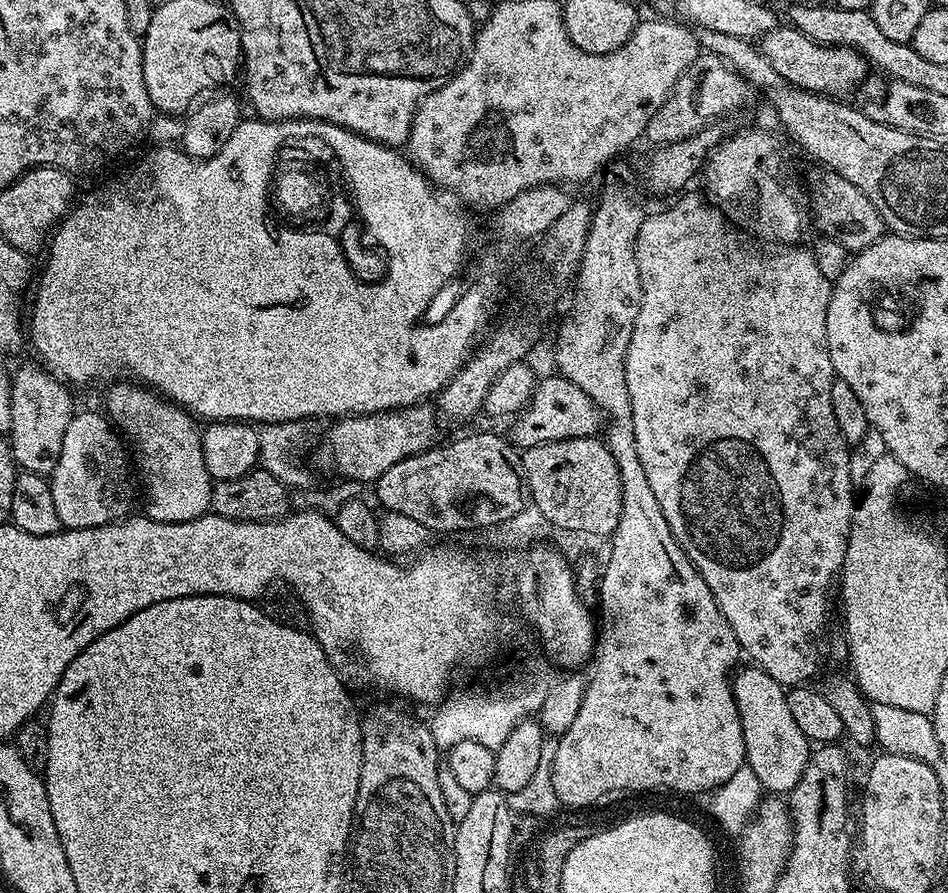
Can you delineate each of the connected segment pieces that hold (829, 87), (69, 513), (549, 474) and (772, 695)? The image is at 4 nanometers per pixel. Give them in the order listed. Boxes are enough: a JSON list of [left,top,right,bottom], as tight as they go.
[[758,26,870,97],[48,410,136,529],[522,436,622,537],[734,670,810,794]]

